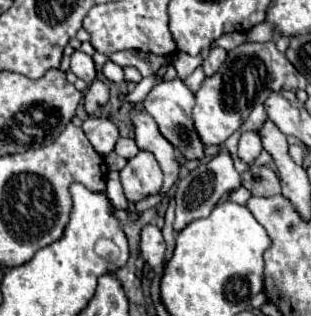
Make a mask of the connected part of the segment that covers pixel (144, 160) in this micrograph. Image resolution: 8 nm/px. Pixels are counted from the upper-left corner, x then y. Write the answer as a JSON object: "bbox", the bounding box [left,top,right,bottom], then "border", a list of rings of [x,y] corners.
{"bbox":[121,152,163,204],"border":[[[139,152],[121,170],[121,184],[131,204],[157,194],[163,186],[163,172],[151,152]]]}

